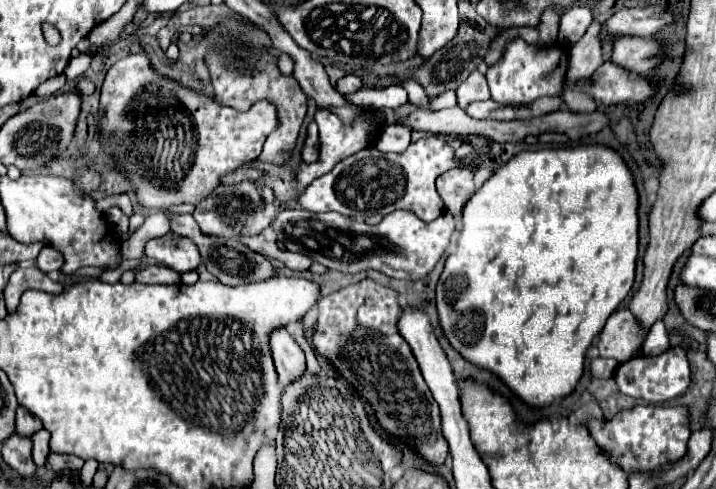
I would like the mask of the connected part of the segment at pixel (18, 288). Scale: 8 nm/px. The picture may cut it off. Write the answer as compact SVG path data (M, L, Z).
M18 266L12 272L12 276L6 284L6 290L4 290L4 300L6 300L8 314L16 314L18 304L20 304L20 296L30 288L42 290L42 292L48 292L48 294L60 294L64 290L64 286L60 282L50 280L36 266Z

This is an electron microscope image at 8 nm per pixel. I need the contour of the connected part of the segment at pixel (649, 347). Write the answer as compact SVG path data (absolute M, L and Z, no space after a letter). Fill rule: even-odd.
M658 320L658 322L652 326L652 330L650 330L648 338L646 338L644 354L646 354L646 356L658 356L658 354L666 352L668 348L670 348L670 344L668 344L666 326L664 326L662 320Z

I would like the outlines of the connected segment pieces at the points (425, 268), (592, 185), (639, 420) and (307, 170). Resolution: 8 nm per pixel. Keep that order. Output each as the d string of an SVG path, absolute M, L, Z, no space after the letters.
M282 210L272 222L272 230L278 234L278 240L284 242L286 250L304 254L330 270L350 274L360 270L378 270L392 278L418 280L436 266L448 248L454 232L454 220L450 212L444 212L428 224L408 210L396 210L384 216L380 224L370 226L336 212L316 214L306 210Z
M574 146L574 148L546 148L536 152L520 152L508 160L496 174L492 174L482 188L466 202L462 216L462 230L456 250L446 258L440 282L436 284L436 308L440 328L448 338L450 346L460 352L470 364L494 372L524 404L530 408L546 408L558 398L566 398L574 392L576 384L584 374L586 352L594 338L604 328L608 316L628 296L634 284L634 268L638 256L638 194L630 170L624 160L606 146Z
M632 406L620 410L610 420L588 418L586 428L596 446L624 468L624 472L652 472L664 464L684 458L690 438L690 410L686 406Z
M320 110L320 112L316 112L316 122L318 122L318 128L320 128L320 160L314 162L314 164L304 164L300 168L300 172L296 176L300 190L304 190L314 178L330 172L332 166L338 164L340 160L344 160L346 156L350 156L350 154L366 148L378 136L378 132L382 128L382 120L378 116L374 116L372 112L366 114L362 120L358 120L354 126L344 126L334 114L330 114L326 110Z

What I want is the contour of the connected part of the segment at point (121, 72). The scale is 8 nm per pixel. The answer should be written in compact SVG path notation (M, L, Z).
M128 54L126 58L118 60L106 74L106 80L104 80L104 86L102 86L102 96L100 96L100 130L102 130L102 144L104 144L104 152L114 160L114 168L124 176L128 178L132 184L134 184L134 192L136 192L136 202L144 208L154 208L154 210L168 210L170 206L176 206L176 204L184 204L184 202L190 202L190 204L198 204L200 200L204 200L206 196L210 196L222 182L224 176L232 174L236 168L244 166L246 162L252 162L260 156L262 152L262 146L264 146L264 140L280 126L280 118L278 118L278 110L272 102L254 102L250 106L250 110L246 112L240 112L236 108L228 108L224 104L220 104L216 98L208 96L208 94L202 94L202 92L196 92L192 88L186 88L184 84L180 84L178 80L172 80L168 76L162 76L158 70L154 70L154 66L150 64L150 58L146 54Z

